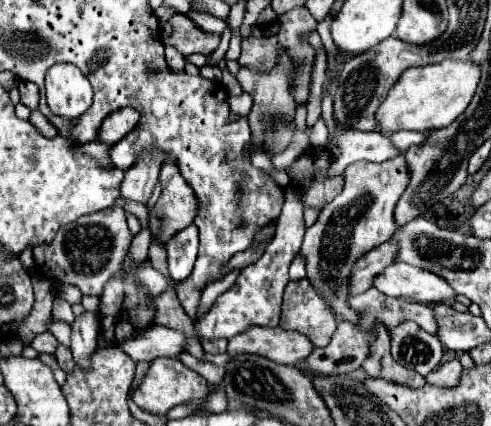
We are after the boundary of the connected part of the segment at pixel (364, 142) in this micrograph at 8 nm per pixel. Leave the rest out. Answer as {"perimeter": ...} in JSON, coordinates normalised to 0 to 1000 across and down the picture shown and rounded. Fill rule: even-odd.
{"perimeter":[[[688,308],[680,336],[692,345],[697,364],[672,387],[672,411],[697,411],[701,397],[725,378],[778,383],[786,373],[802,373],[802,364],[819,364],[819,354],[811,354],[802,336],[794,336],[794,317],[778,317],[770,308]]]}

